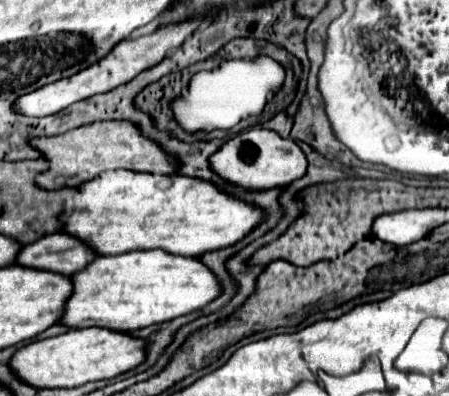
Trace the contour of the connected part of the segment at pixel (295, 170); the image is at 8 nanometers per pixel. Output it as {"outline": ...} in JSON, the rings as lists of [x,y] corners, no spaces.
{"outline":[[[249,128],[227,140],[209,158],[209,164],[213,164],[213,170],[217,170],[217,174],[229,184],[241,186],[245,190],[269,190],[283,188],[289,186],[293,180],[299,180],[305,174],[307,158],[291,138],[281,138],[273,130]]]}

